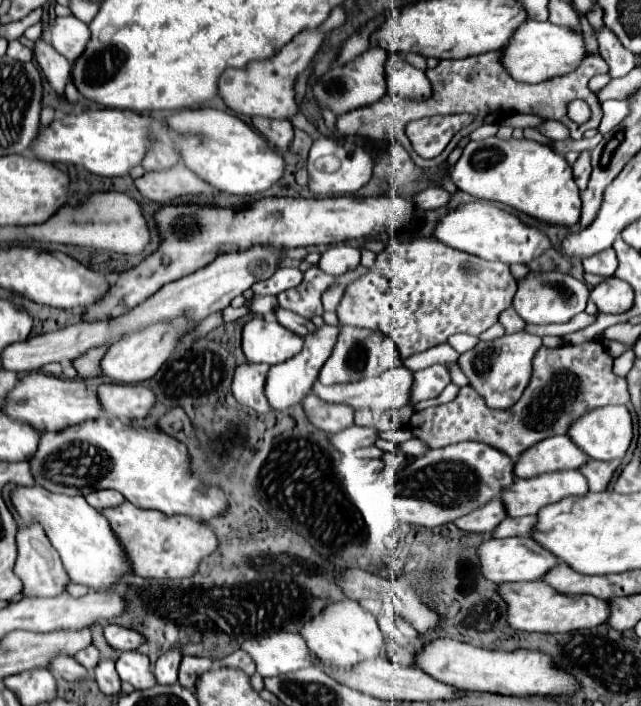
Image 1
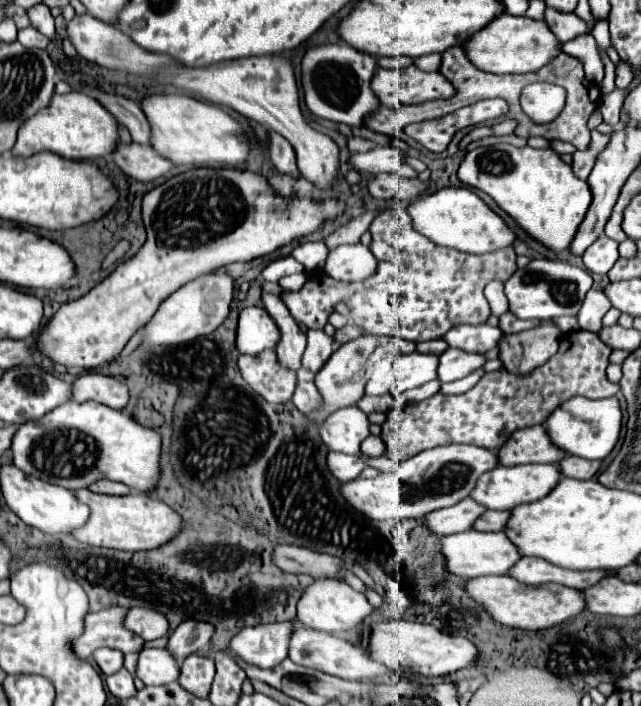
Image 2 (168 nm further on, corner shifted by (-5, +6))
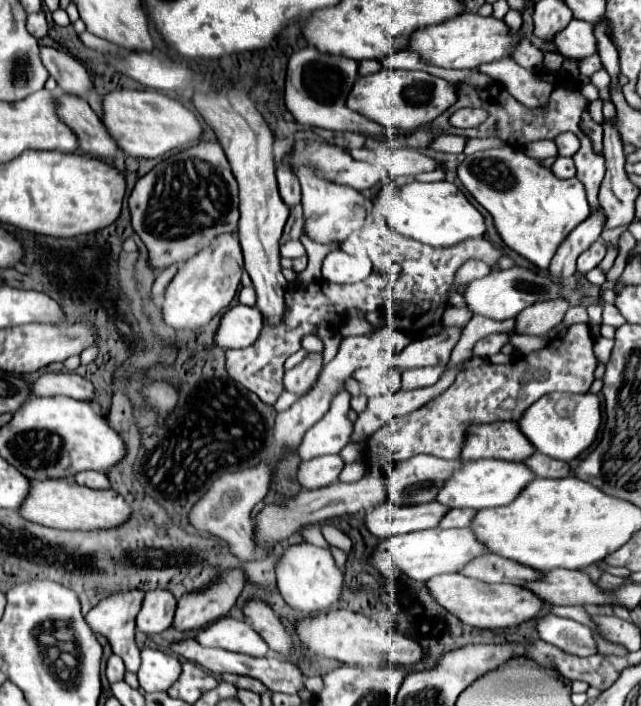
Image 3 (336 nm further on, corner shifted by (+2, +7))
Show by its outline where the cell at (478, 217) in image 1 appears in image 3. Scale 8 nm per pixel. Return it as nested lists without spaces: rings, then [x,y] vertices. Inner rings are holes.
[[[411,182],[405,186],[389,184],[385,186],[375,204],[373,212],[383,214],[389,226],[405,238],[429,244],[429,246],[455,246],[469,238],[483,238],[485,236],[485,220],[481,212],[465,198],[465,194],[451,182]]]

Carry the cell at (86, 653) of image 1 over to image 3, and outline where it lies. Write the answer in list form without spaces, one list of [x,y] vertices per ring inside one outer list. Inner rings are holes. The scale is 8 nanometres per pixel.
[[[115,654],[109,656],[107,660],[107,668],[105,668],[105,674],[107,674],[107,680],[113,684],[113,682],[119,682],[123,680],[123,674],[125,674],[125,666],[123,666],[123,660]]]

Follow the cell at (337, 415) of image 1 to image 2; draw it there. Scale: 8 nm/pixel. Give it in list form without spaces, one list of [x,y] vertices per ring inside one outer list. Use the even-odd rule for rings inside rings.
[[[298,381],[296,391],[292,395],[292,403],[298,407],[298,411],[306,413],[306,411],[314,411],[314,407],[322,403],[322,399],[318,399],[318,389],[314,387],[312,381]]]

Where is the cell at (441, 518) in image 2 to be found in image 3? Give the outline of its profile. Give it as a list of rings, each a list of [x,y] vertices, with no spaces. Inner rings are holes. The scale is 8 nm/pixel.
[[[389,500],[379,508],[373,508],[365,516],[365,526],[379,538],[391,538],[399,534],[419,532],[439,526],[439,518],[451,510],[441,502],[427,502],[417,506],[395,506]]]

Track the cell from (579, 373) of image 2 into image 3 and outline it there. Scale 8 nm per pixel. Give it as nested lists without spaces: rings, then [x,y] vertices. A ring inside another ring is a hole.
[[[575,324],[575,326],[569,326],[569,330],[567,330],[565,336],[557,336],[557,338],[553,338],[545,348],[535,350],[535,352],[531,352],[531,354],[527,354],[527,356],[521,356],[521,358],[517,358],[517,360],[513,360],[513,362],[509,362],[509,364],[499,364],[499,366],[497,366],[497,364],[483,362],[479,368],[471,368],[471,370],[463,370],[463,372],[459,372],[455,384],[453,384],[449,390],[445,390],[441,396],[433,398],[433,400],[427,402],[423,408],[419,408],[419,410],[415,410],[415,412],[411,412],[411,414],[405,414],[405,416],[395,416],[391,422],[387,422],[385,426],[381,426],[381,428],[379,428],[379,430],[369,438],[369,442],[367,442],[367,444],[369,444],[369,450],[373,450],[373,452],[379,452],[379,450],[387,452],[387,454],[393,458],[392,463],[403,462],[403,460],[407,460],[407,458],[411,458],[411,456],[417,456],[417,454],[433,454],[433,456],[439,456],[439,458],[459,458],[459,456],[461,456],[461,450],[463,450],[463,442],[467,440],[467,430],[469,430],[471,426],[477,426],[477,424],[491,424],[491,422],[499,422],[499,420],[517,422],[517,418],[521,418],[521,414],[525,414],[525,410],[527,410],[531,404],[535,404],[541,396],[551,394],[551,392],[587,394],[587,392],[591,390],[593,380],[595,380],[595,376],[593,376],[595,366],[597,366],[597,358],[595,358],[595,352],[593,352],[593,334],[591,334],[589,324]]]

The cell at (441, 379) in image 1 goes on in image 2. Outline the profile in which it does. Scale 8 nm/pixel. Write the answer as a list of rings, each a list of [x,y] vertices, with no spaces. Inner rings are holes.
[[[448,347],[448,349],[440,355],[438,379],[440,379],[442,383],[462,379],[462,377],[466,377],[468,373],[472,373],[474,369],[482,367],[484,363],[486,363],[486,355],[484,355],[484,353],[468,353],[468,351],[462,351],[462,349]]]

